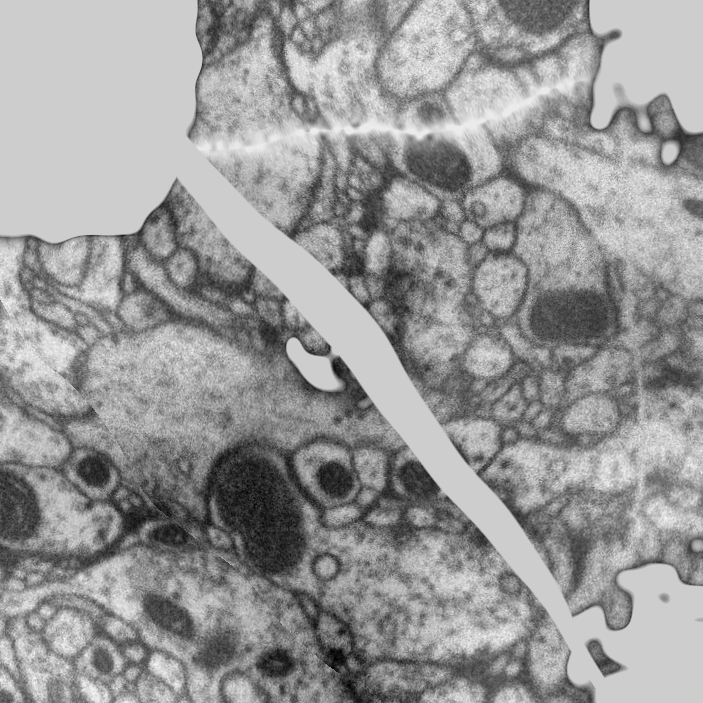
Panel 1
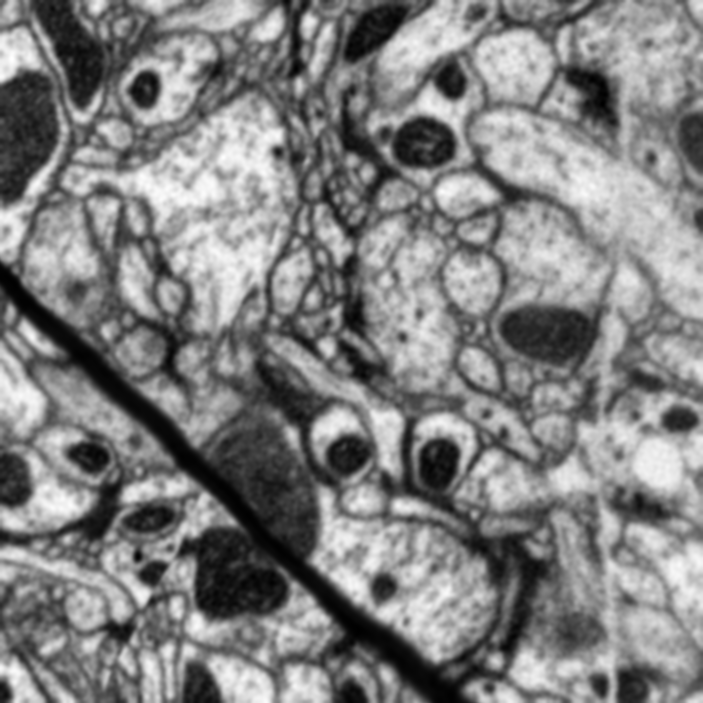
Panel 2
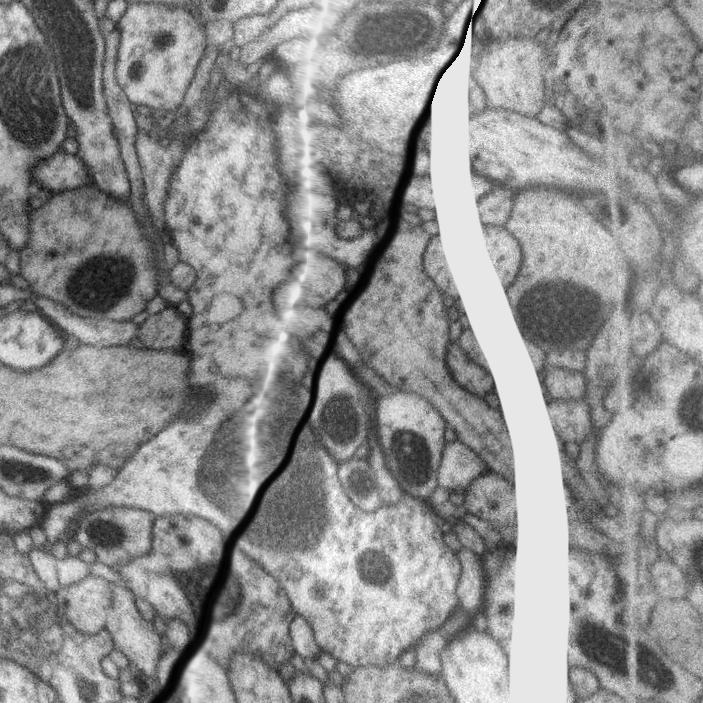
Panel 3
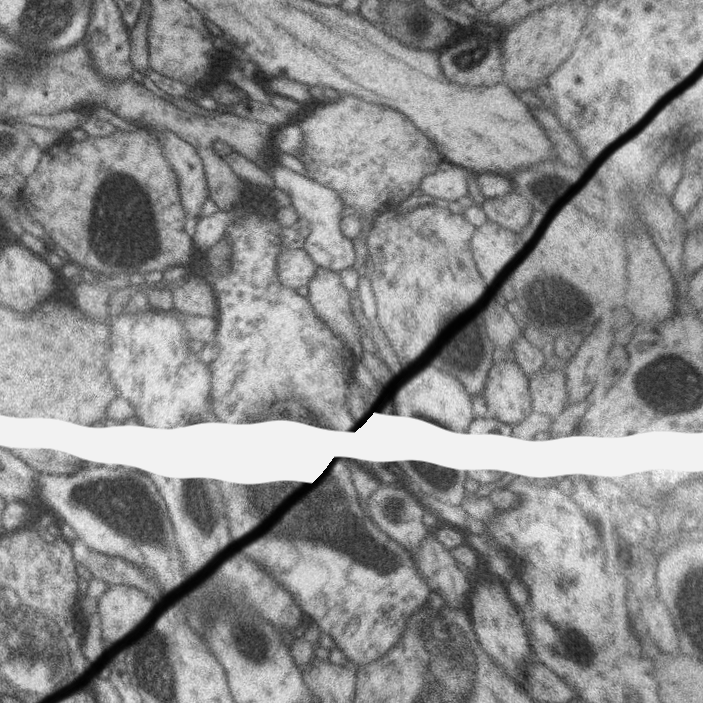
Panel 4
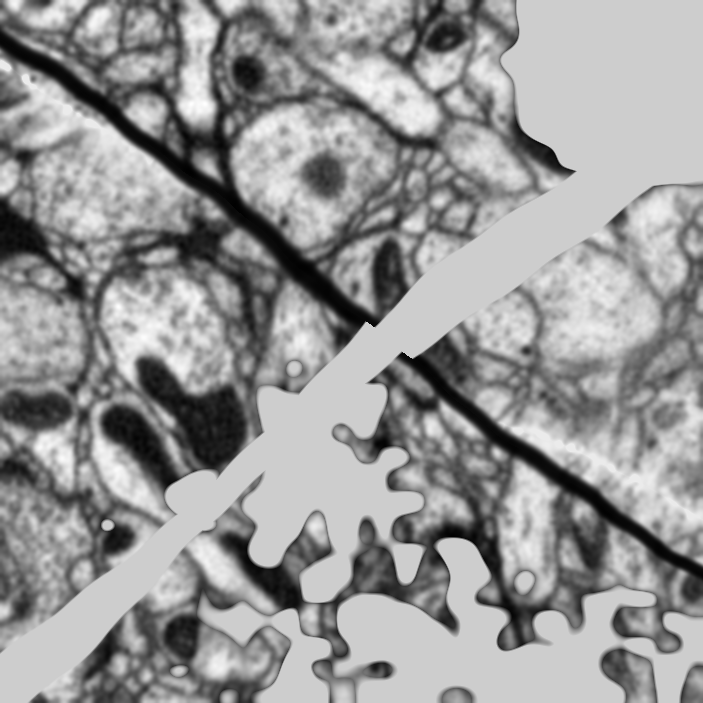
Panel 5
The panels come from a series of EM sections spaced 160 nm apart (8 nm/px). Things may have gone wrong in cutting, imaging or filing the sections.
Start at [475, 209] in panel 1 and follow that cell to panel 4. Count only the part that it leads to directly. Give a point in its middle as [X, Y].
[446, 185]

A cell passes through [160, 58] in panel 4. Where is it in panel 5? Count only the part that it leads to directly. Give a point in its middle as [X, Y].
[143, 28]

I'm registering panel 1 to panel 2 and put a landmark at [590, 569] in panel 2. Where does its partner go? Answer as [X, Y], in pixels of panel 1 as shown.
[615, 546]

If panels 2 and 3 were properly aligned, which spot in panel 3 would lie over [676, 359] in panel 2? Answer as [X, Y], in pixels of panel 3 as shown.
[691, 346]

